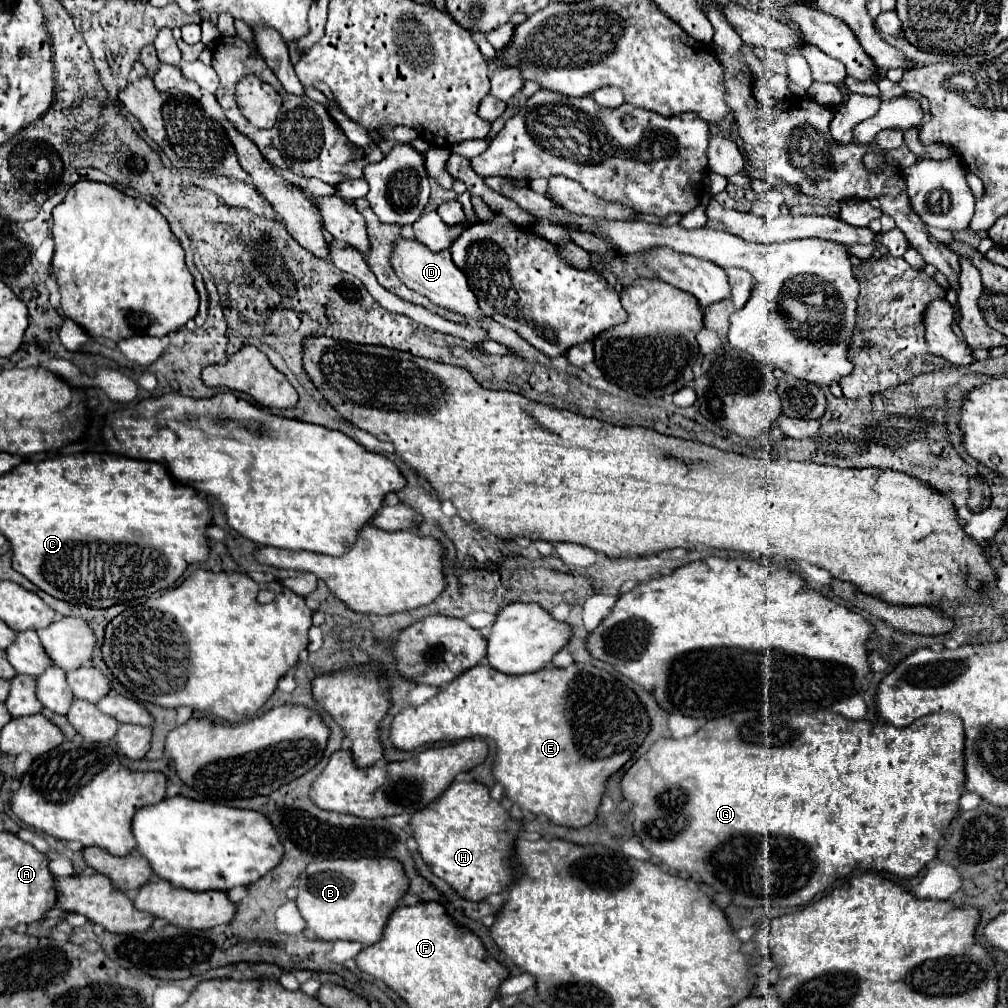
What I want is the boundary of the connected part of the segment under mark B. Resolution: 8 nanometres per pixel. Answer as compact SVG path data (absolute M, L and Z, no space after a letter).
M394 858L322 860L312 862L298 880L296 906L308 928L322 940L352 940L370 946L380 940L384 922L406 896L410 880Z

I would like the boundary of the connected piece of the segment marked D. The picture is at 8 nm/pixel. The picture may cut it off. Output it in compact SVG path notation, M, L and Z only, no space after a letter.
M400 238L396 240L396 248L392 252L392 260L390 260L396 276L412 290L428 296L436 306L444 306L452 312L458 312L462 316L466 316L468 320L472 320L472 312L478 310L476 304L476 296L472 294L472 290L468 288L466 276L456 268L456 264L452 262L450 250L442 250L442 252L432 252L428 250L424 244L420 244L418 240L408 240L408 238Z

